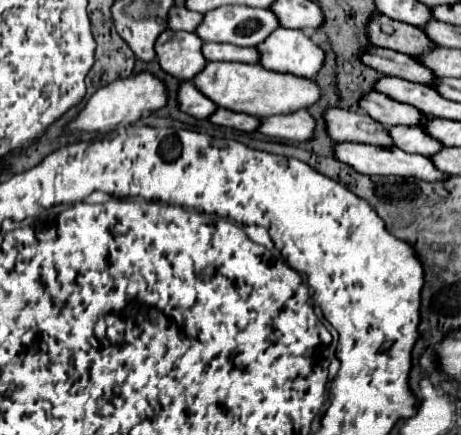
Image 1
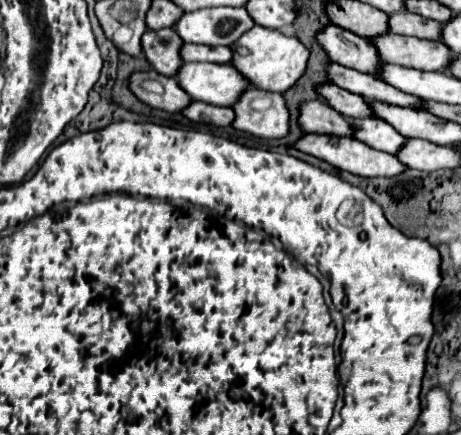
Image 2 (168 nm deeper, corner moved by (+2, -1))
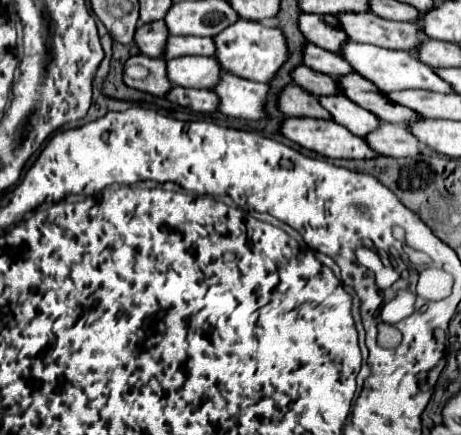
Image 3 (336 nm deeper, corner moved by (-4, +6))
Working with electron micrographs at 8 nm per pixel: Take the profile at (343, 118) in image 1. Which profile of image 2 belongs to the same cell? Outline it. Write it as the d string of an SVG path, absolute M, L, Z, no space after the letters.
M310 100L300 106L300 128L312 134L330 134L330 136L354 136L352 124L324 100Z

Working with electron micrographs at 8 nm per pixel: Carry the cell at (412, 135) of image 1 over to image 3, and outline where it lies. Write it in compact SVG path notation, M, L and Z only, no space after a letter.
M324 95L318 97L318 103L332 115L338 125L346 127L356 137L366 137L370 129L378 127L378 119L370 111L360 109L344 95Z

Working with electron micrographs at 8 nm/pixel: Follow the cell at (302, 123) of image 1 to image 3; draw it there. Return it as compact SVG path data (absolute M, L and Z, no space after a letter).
M222 71L218 83L212 89L218 95L218 111L228 117L258 121L266 117L264 97L268 95L266 83L246 81Z

